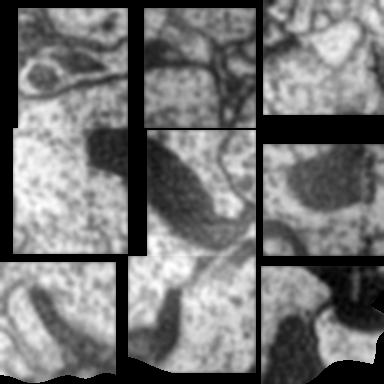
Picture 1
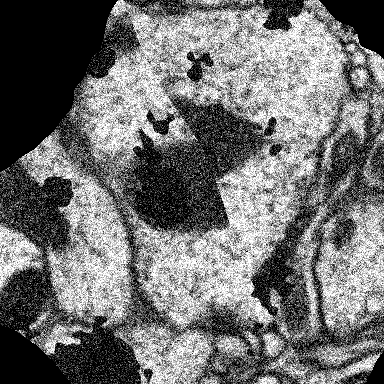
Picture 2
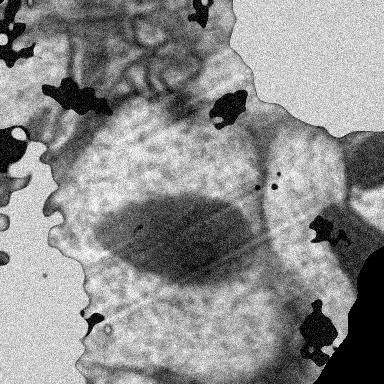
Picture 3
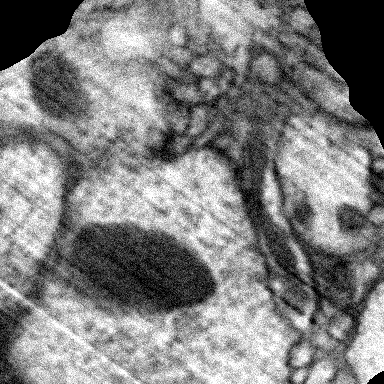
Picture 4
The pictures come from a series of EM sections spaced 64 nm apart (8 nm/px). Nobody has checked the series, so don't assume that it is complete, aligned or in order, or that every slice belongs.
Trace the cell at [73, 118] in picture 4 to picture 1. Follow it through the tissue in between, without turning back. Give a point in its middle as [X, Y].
[292, 157]

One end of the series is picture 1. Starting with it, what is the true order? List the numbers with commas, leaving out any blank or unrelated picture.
1, 4, 3, 2

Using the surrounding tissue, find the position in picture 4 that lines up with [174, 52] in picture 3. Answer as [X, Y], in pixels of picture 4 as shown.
[186, 95]

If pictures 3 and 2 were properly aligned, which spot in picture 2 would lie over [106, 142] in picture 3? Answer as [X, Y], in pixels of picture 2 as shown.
[271, 228]

